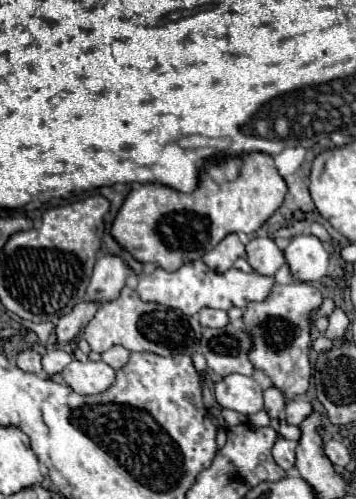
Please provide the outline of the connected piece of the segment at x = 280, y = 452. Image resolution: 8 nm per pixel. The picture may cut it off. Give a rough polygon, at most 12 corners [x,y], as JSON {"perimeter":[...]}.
{"perimeter":[[278,438],[272,456],[282,470],[296,464],[296,442]]}

